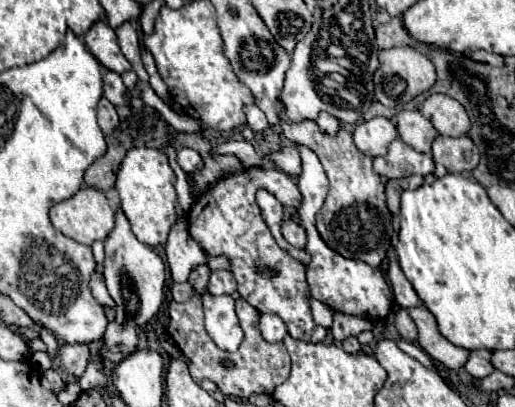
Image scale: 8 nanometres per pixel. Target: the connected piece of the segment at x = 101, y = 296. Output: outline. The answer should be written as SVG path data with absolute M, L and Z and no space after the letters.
M93 274L93 276L89 278L89 290L91 290L93 298L95 298L103 308L107 308L107 306L117 308L115 302L113 302L113 298L111 298L109 292L107 292L107 286L105 286L105 280L101 278L101 274Z

